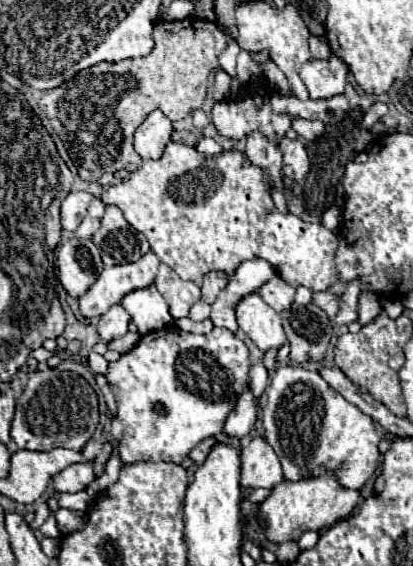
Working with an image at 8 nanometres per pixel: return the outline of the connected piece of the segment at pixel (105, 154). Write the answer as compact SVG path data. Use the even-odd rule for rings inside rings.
M186 17L182 21L160 21L154 27L154 49L150 55L140 59L124 59L116 63L98 63L90 69L80 71L72 81L66 81L64 85L44 91L40 99L40 109L50 119L54 133L64 143L68 155L72 157L78 175L94 183L104 173L128 169L136 171L142 165L142 157L134 151L134 131L142 125L142 121L152 113L154 109L160 109L170 121L178 121L188 117L194 109L200 109L206 97L208 87L208 75L212 69L218 69L218 55L226 47L226 35L222 29L206 19L198 17Z

